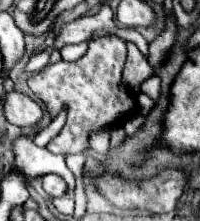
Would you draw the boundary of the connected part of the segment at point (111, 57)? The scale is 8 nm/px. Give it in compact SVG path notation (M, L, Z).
M100 35L90 39L88 43L88 51L86 55L82 55L78 61L66 63L54 63L54 65L46 65L38 75L32 75L28 79L30 89L44 101L46 109L52 115L58 115L58 111L62 109L62 105L68 105L68 119L66 125L62 127L62 131L46 145L52 153L80 153L88 149L88 133L94 129L108 129L110 123L118 123L120 119L124 119L124 115L128 115L134 105L136 105L136 95L130 93L130 89L122 83L122 69L124 69L124 61L126 61L126 41L116 37L116 35Z

